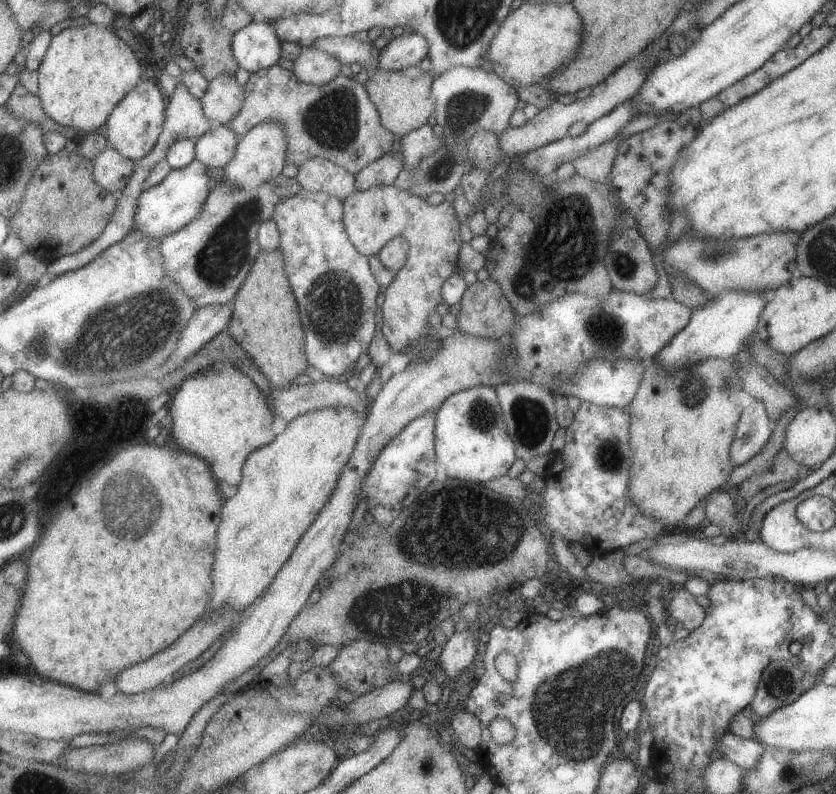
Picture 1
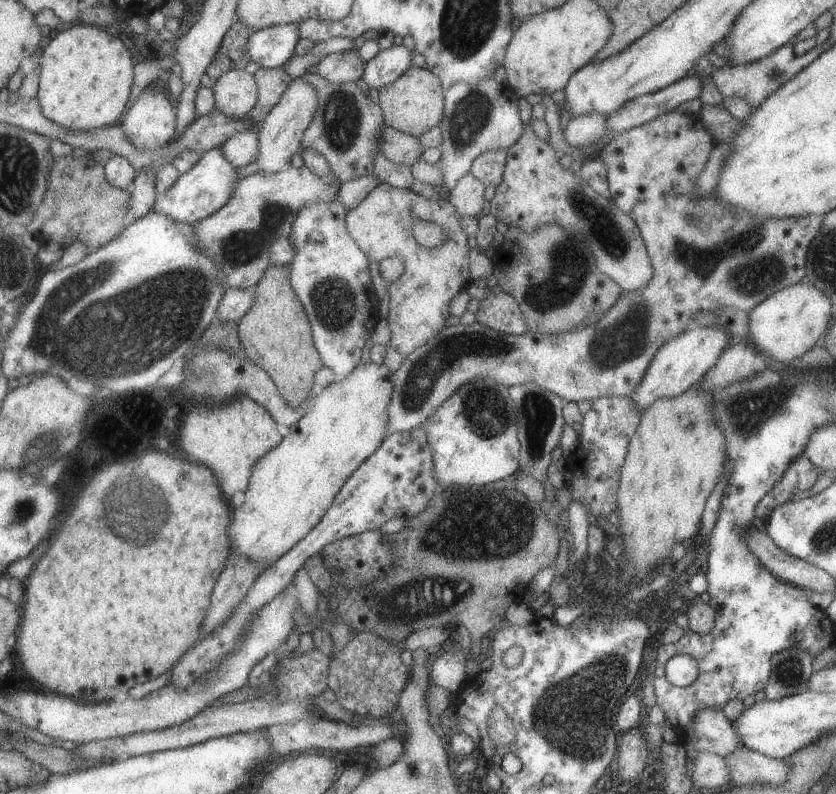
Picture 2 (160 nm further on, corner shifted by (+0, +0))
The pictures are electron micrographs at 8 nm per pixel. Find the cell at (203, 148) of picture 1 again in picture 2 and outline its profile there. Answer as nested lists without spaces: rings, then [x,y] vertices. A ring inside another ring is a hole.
[[[245,131],[230,136],[220,147],[223,156],[234,166],[251,164],[256,160],[259,143],[256,132]]]

